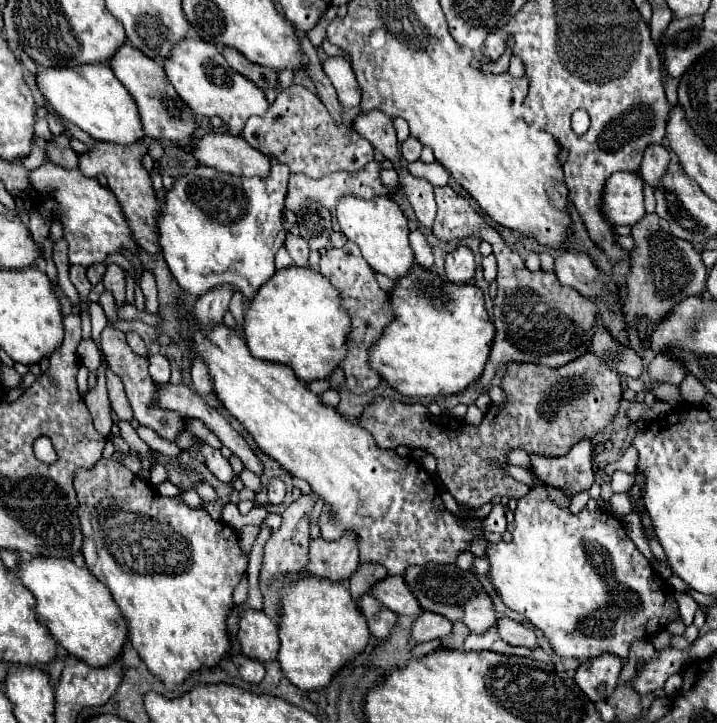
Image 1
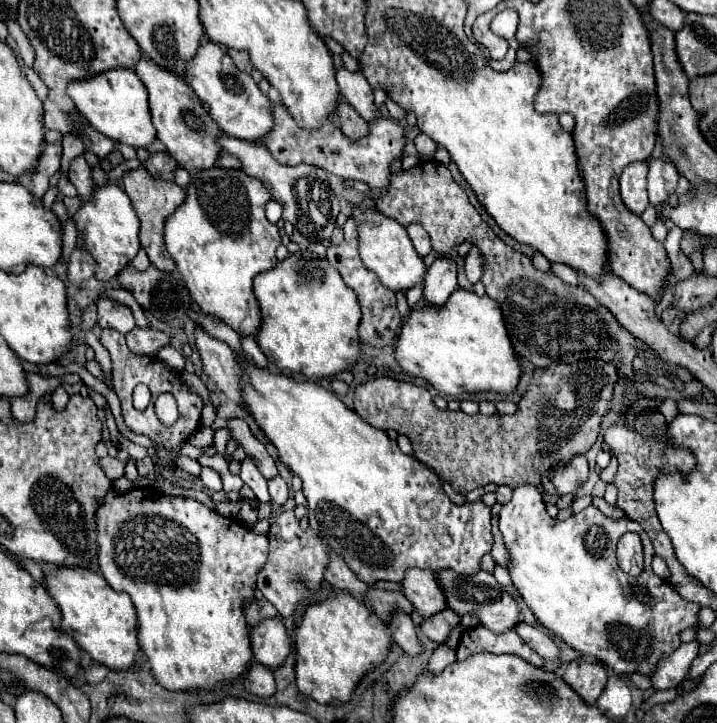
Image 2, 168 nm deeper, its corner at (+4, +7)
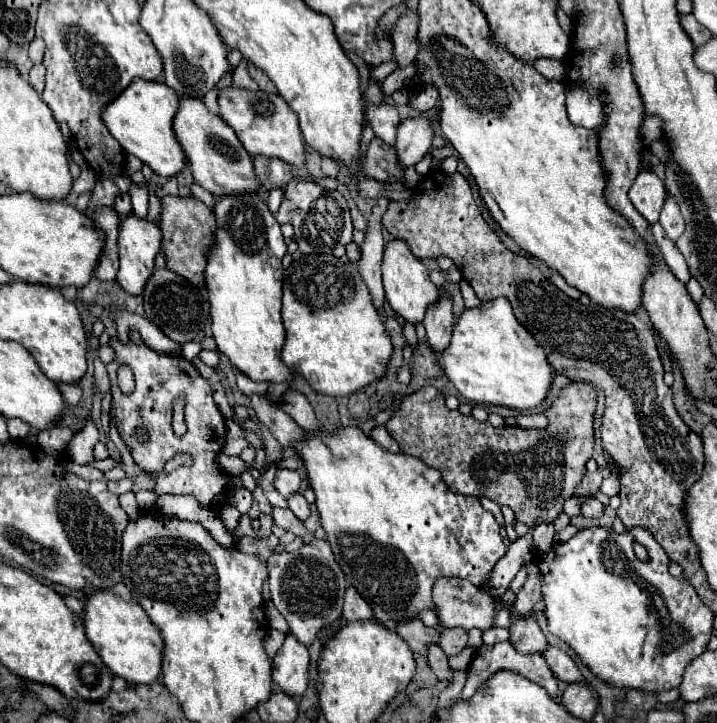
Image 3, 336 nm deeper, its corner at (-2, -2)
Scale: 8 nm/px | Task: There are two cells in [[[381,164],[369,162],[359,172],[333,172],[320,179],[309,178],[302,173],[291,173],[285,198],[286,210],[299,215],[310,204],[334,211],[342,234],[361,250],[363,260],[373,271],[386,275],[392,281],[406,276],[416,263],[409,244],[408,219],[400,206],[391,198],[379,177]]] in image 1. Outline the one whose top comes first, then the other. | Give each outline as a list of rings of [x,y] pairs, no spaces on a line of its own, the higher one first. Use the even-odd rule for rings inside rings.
[[[375,161],[369,162],[359,172],[348,173],[343,171],[333,172],[320,179],[309,178],[302,173],[291,173],[285,198],[286,210],[290,210],[295,215],[299,215],[310,204],[334,211],[339,198],[344,195],[353,194],[361,198],[371,199],[374,196],[390,196],[388,189],[384,188],[379,177],[381,164]]]
[[[353,194],[344,195],[336,203],[334,213],[347,241],[354,242],[361,250],[363,260],[373,271],[386,275],[392,281],[406,276],[416,263],[414,251],[409,244],[408,219],[391,196],[374,196],[365,199]]]

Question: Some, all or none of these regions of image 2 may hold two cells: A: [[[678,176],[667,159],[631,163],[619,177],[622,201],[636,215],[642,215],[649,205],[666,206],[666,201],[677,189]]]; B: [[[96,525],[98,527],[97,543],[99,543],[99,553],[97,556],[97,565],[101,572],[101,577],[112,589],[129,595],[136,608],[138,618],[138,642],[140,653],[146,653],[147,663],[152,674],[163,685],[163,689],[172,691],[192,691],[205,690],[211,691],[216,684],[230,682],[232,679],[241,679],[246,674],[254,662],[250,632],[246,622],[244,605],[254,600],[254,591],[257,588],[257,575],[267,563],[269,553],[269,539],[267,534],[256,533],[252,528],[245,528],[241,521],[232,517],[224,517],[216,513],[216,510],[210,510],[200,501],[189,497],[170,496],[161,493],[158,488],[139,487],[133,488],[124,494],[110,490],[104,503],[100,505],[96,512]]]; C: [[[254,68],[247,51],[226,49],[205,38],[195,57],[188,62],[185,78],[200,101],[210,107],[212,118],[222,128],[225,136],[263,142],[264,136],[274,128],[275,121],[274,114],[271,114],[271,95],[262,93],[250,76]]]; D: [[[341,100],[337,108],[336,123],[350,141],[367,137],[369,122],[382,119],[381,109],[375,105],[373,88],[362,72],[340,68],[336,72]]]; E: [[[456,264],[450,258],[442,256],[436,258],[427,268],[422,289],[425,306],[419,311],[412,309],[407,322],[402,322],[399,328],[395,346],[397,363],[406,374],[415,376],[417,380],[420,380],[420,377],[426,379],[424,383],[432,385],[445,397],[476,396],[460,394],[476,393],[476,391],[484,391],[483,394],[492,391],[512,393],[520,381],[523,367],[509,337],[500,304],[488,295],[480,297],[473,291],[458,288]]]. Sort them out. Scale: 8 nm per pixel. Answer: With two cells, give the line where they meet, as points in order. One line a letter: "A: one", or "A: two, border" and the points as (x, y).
A: two, border (647, 162), (646, 192), (650, 204)
B: one
C: two, border (227, 49), (227, 54), (231, 60), (241, 70), (249, 74)
D: two, border (341, 98), (355, 110), (368, 122)
E: two, border (457, 287), (442, 307), (438, 309), (425, 306)

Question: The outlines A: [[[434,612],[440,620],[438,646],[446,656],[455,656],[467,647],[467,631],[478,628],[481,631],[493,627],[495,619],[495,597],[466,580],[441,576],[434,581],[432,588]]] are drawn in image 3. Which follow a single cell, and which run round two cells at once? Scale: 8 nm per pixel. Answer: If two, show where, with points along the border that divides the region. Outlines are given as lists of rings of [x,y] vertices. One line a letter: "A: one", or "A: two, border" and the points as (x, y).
A: two, border (440, 629), (459, 626), (467, 630)

